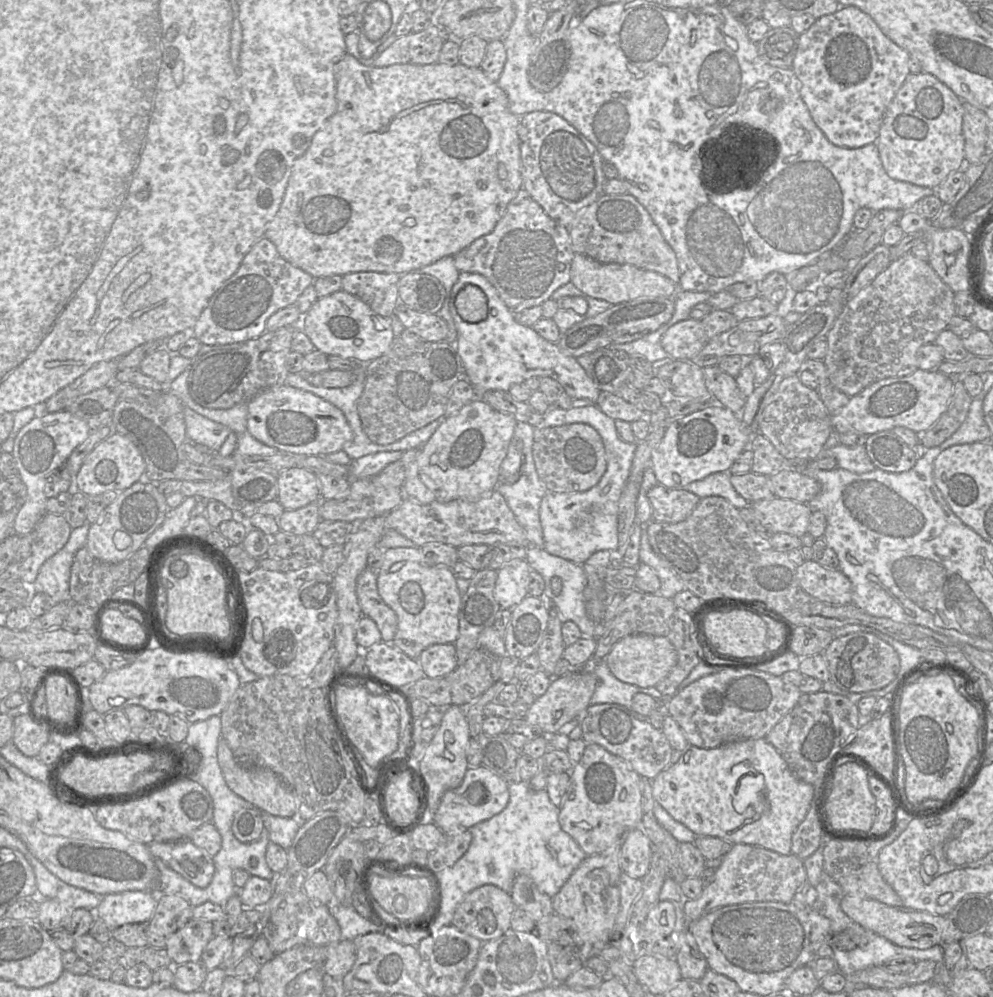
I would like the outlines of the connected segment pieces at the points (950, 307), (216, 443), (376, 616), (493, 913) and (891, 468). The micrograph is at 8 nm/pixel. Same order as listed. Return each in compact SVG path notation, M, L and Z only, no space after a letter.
M910 252L891 262L890 265L883 272L878 274L870 284L861 289L844 305L842 312L826 335L827 352L823 362L827 368L827 374L831 384L847 396L852 397L874 382L890 377L903 377L915 372L918 369L916 360L918 349L925 344L934 343L939 333L947 329L951 318L956 315L954 294L951 288L943 282L927 261L915 257Z
M189 407L184 408L187 440L194 445L202 445L218 452L232 432L228 427L196 413Z
M366 568L357 578L356 594L363 616L376 623L382 641L392 643L398 627L397 615L378 593L377 573Z
M485 884L472 890L458 904L451 925L481 942L490 941L510 929L515 908L509 893Z
M892 431L867 436L865 449L872 464L889 473L906 472L917 461L917 450L907 446Z

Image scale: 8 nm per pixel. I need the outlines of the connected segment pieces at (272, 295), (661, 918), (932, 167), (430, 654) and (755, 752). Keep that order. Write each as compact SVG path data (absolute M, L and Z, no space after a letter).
M266 237L259 239L242 260L237 271L212 296L196 322L191 336L205 345L243 343L266 331L267 320L277 311L295 305L315 278L286 261Z
M659 900L646 916L643 940L654 943L666 938L675 930L676 921L675 905L669 900Z
M929 73L909 74L890 102L876 140L887 175L917 186L937 188L964 160L963 101Z
M434 644L423 650L418 658L424 675L439 678L450 674L458 666L454 644Z
M765 738L724 743L715 748L689 745L675 764L668 764L651 781L654 800L696 836L713 836L731 844L760 846L791 854L793 832L804 820L814 798L814 787L797 778L776 748Z

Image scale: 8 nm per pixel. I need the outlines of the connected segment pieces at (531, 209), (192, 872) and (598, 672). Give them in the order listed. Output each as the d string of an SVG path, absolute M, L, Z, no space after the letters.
M522 187L516 197L508 204L504 215L494 229L454 255L454 260L455 266L460 272L478 273L487 278L497 290L502 301L514 314L541 305L551 298L556 289L570 282L570 270L574 255L575 252L572 248L568 229L547 215L543 208Z
M188 838L155 842L146 846L154 858L160 858L196 887L205 888L212 881L215 872L213 858Z
M604 659L591 663L590 671L598 681L590 699L591 704L616 703L631 710L632 698L637 693L644 693L655 699L664 697L655 687L644 688L618 680L611 673Z

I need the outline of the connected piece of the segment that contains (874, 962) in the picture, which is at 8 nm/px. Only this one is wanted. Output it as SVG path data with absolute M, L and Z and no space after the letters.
M874 935L864 946L858 946L852 950L843 950L828 938L828 944L831 946L834 959L838 964L839 971L843 975L851 975L859 970L872 966L884 966L885 964L903 958L913 958L908 956L909 951L928 952L935 948L943 948L944 944L937 944L929 949L910 949L898 946L880 935Z

